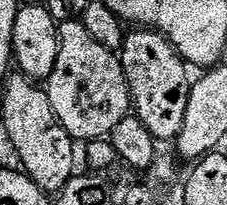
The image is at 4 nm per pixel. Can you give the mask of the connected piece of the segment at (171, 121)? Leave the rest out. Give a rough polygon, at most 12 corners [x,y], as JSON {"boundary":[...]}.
{"boundary":[[128,31],[118,58],[134,115],[174,141],[193,83],[160,32]]}

